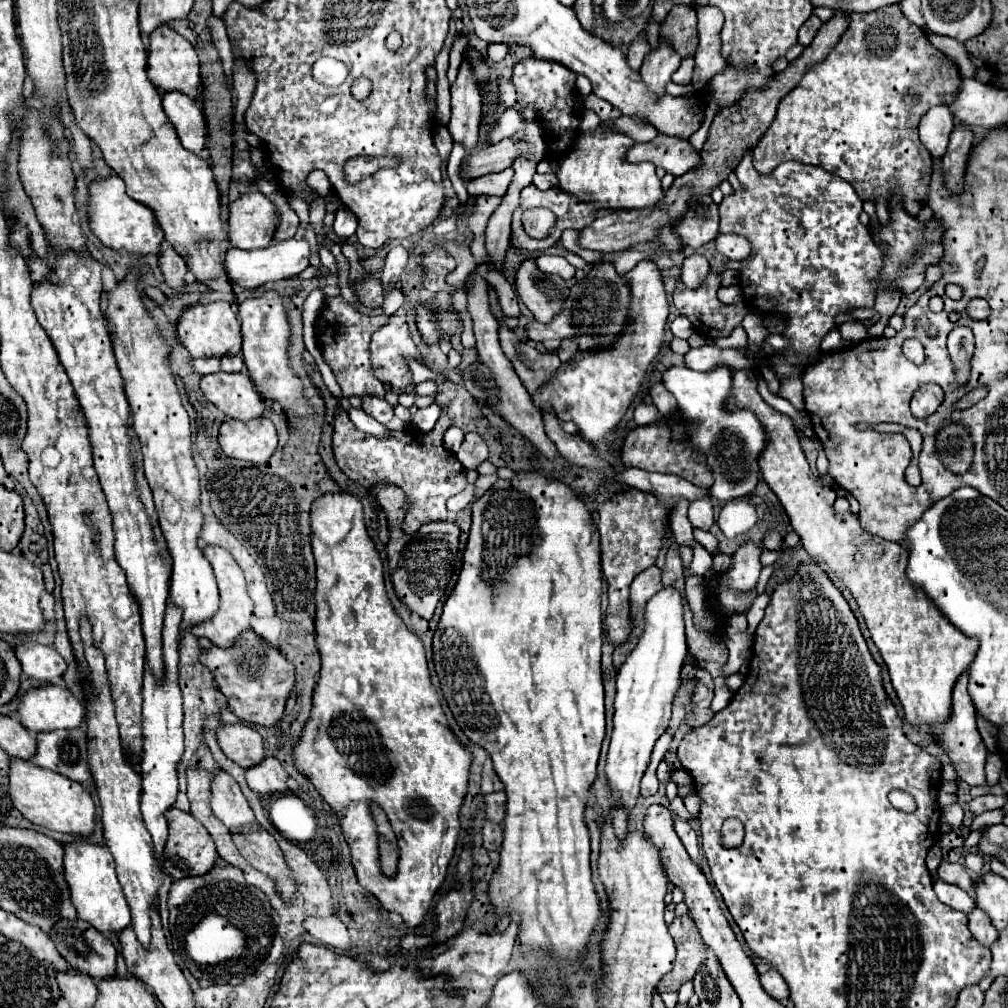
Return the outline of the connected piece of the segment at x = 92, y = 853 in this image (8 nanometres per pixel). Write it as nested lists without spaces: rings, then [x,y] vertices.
[[[67,844],[65,846],[65,878],[71,888],[71,902],[77,908],[77,916],[85,922],[89,922],[93,928],[97,928],[101,934],[119,934],[131,924],[131,914],[127,900],[123,896],[121,884],[115,874],[115,860],[107,846],[97,844]]]

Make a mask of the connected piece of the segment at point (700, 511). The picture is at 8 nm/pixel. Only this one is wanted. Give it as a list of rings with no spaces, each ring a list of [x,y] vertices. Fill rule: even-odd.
[[[703,496],[695,502],[691,502],[689,506],[689,522],[695,526],[695,528],[701,528],[701,530],[709,530],[715,522],[713,518],[713,506],[711,506],[711,498],[709,496]]]

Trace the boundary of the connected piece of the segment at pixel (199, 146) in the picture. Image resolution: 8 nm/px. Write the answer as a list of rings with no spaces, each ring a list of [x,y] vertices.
[[[169,92],[163,96],[163,110],[173,122],[183,148],[199,154],[207,142],[207,124],[197,102],[181,96],[179,92]]]

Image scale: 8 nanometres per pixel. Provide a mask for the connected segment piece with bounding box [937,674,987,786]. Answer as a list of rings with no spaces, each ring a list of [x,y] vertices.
[[[963,674],[953,688],[953,716],[945,724],[945,728],[937,730],[937,740],[939,740],[939,746],[945,750],[945,754],[949,756],[949,760],[953,762],[961,780],[965,780],[969,786],[987,786],[987,780],[985,780],[987,748],[975,726],[975,706],[967,694],[967,674]]]

